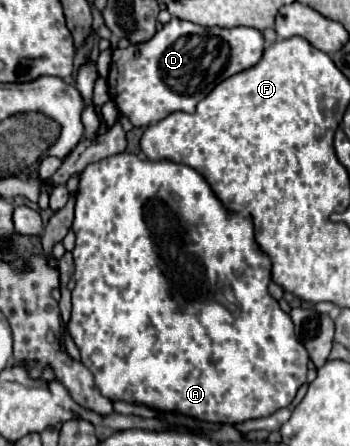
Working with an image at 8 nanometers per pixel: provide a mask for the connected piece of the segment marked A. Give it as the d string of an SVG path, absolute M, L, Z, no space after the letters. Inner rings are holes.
M118 153L106 159L100 159L96 163L86 165L86 169L80 173L78 193L76 193L76 211L74 211L74 223L72 231L76 233L76 247L74 247L74 281L76 287L72 289L72 317L66 325L68 335L74 339L76 347L80 349L82 363L90 369L94 375L96 387L102 391L104 397L110 401L130 401L130 403L144 403L152 409L160 411L174 411L182 415L190 415L202 421L210 423L242 423L248 419L268 417L274 411L288 407L298 391L300 385L306 383L306 361L310 361L304 345L296 339L294 323L290 315L286 315L278 301L268 293L270 283L270 271L272 261L266 253L258 249L258 243L254 239L254 225L252 217L230 213L214 195L206 179L190 169L188 165L172 163L172 161L150 161L150 159L138 159L132 153ZM226 287L232 287L238 311L230 313L224 305L220 305L214 299L216 291L222 291Z

